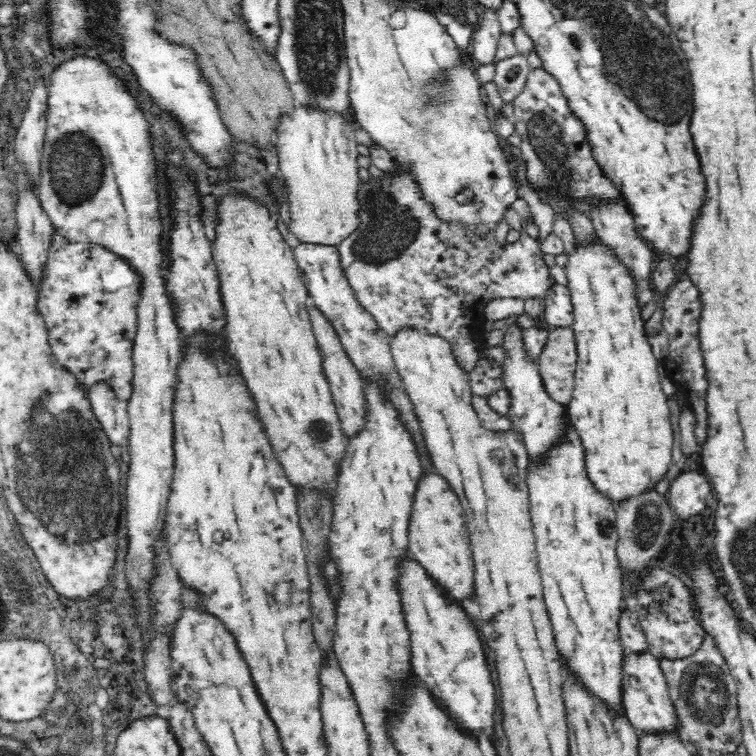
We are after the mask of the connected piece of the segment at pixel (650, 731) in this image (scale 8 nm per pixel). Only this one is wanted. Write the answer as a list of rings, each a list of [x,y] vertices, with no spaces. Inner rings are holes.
[[[626,653],[623,697],[627,719],[638,740],[644,736],[652,735],[674,735],[680,739],[683,724],[679,720],[677,708],[671,699],[666,677],[654,655],[650,653],[641,655]]]

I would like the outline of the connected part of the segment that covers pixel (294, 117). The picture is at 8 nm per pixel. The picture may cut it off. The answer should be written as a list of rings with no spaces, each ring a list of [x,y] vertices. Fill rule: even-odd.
[[[296,106],[280,125],[275,142],[279,156],[278,175],[285,192],[285,219],[290,234],[305,245],[336,247],[353,235],[362,224],[360,218],[360,180],[358,143],[354,137],[356,125],[332,113],[318,113]]]

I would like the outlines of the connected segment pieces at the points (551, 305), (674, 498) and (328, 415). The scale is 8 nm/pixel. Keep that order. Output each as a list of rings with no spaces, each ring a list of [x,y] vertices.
[[[556,284],[548,293],[545,298],[544,319],[555,328],[574,328],[574,303],[567,286]]]
[[[686,471],[680,473],[668,490],[667,503],[670,505],[674,516],[680,520],[690,520],[704,512],[710,482],[706,480],[705,473],[699,471]]]
[[[229,194],[218,207],[219,223],[212,243],[217,268],[220,300],[224,307],[224,333],[228,337],[228,351],[240,362],[242,374],[250,392],[254,394],[258,414],[278,462],[286,478],[299,493],[328,499],[333,504],[342,464],[348,454],[349,437],[343,431],[332,388],[324,368],[324,353],[316,339],[312,316],[306,307],[309,296],[294,250],[284,241],[277,229],[277,221],[264,205],[241,195]]]

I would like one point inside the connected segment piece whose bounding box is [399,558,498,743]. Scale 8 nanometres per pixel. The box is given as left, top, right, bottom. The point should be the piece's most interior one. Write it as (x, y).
(448, 658)

